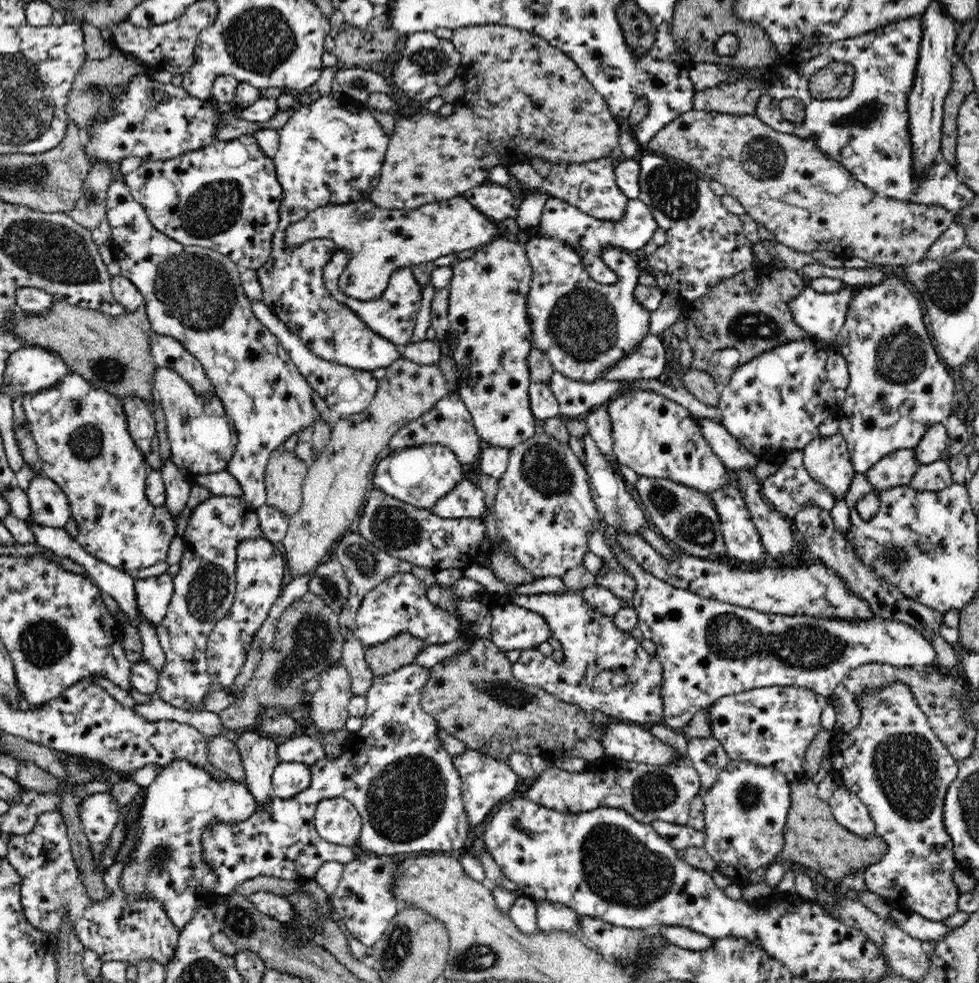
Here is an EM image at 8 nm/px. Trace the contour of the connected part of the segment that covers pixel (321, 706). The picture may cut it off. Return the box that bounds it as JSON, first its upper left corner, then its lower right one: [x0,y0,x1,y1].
[309,663,354,733]

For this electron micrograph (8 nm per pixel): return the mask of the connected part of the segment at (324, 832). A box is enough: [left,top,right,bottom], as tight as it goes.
[315,798,362,847]

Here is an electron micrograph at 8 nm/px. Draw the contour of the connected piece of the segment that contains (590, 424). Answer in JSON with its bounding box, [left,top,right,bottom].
[582,406,615,463]

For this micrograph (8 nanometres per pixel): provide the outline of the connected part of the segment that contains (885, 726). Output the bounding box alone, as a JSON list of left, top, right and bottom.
[831,681,961,922]

